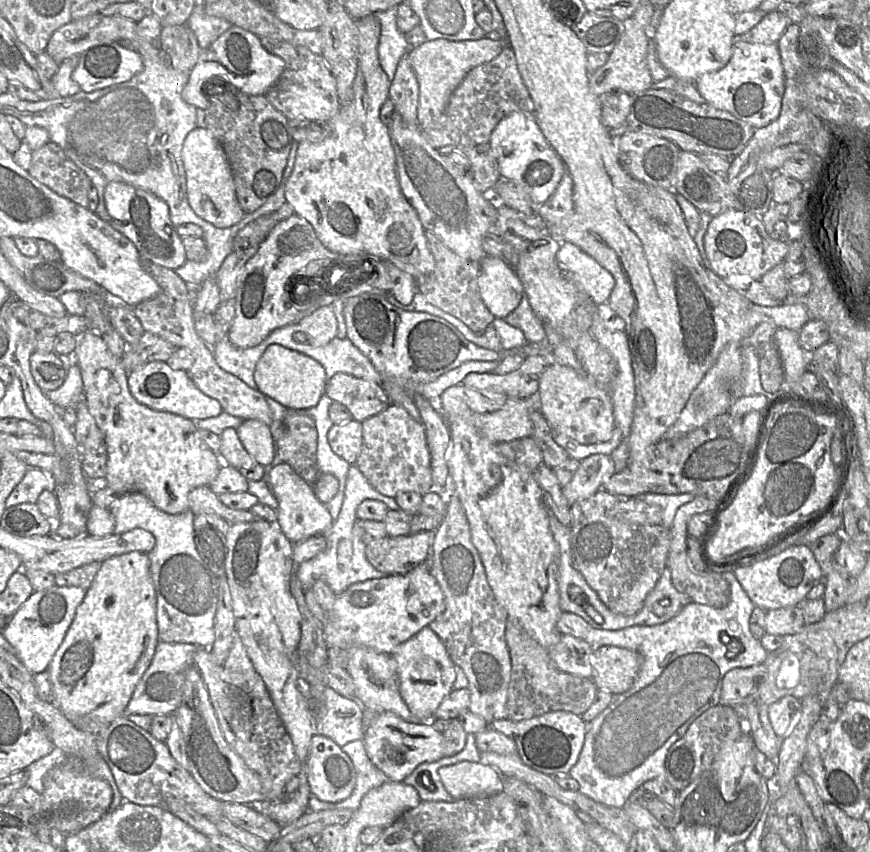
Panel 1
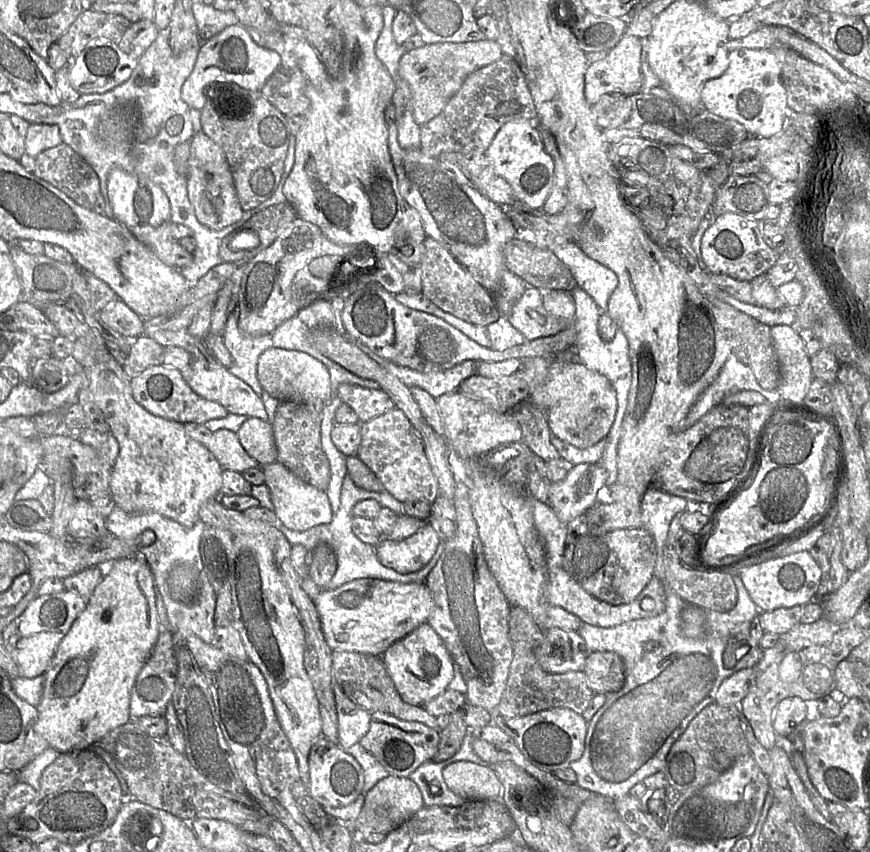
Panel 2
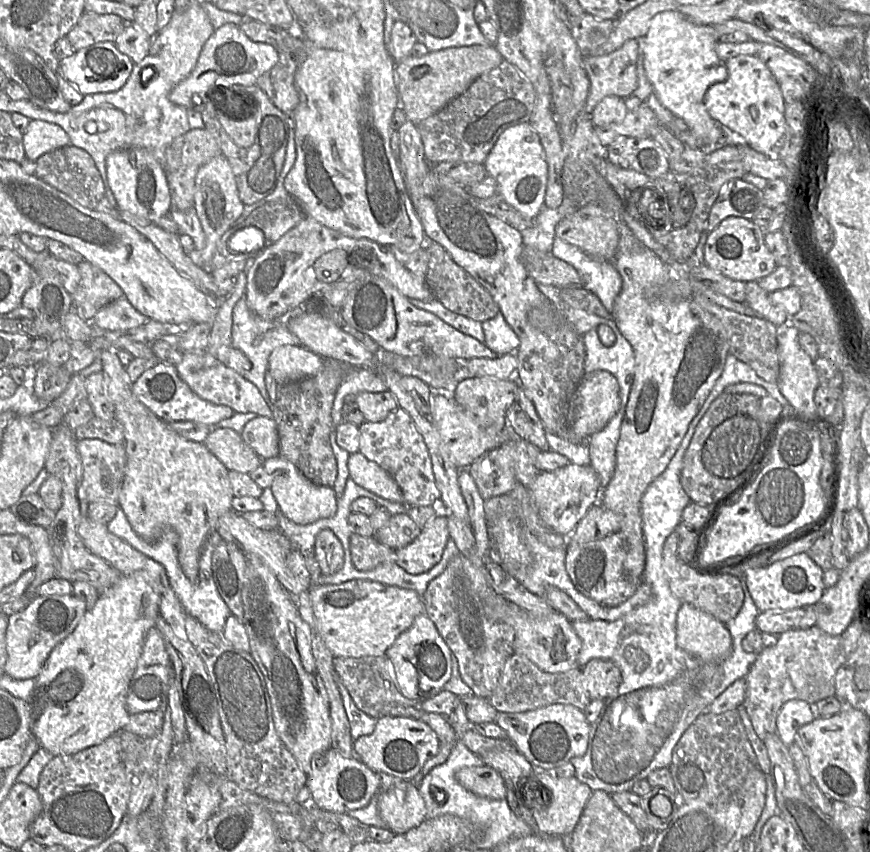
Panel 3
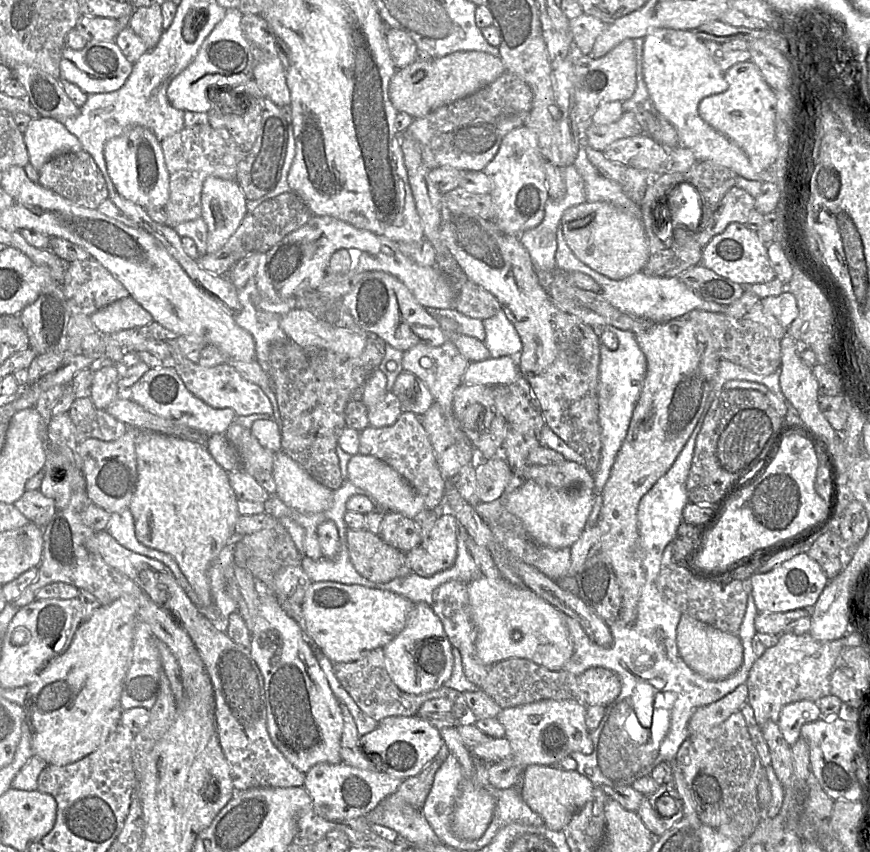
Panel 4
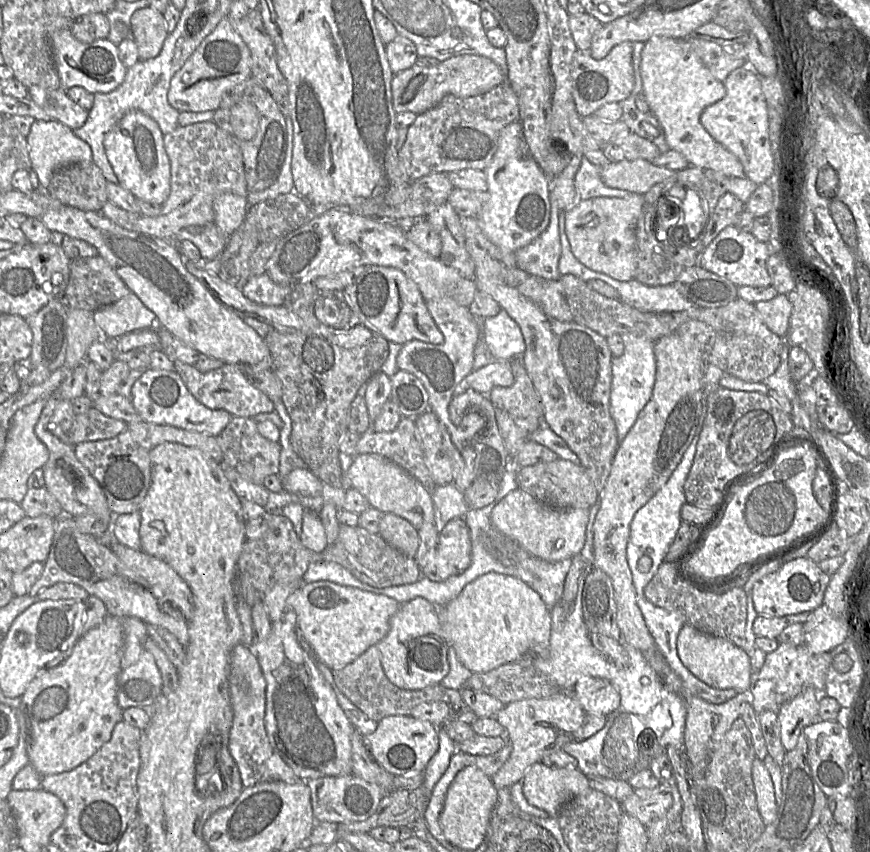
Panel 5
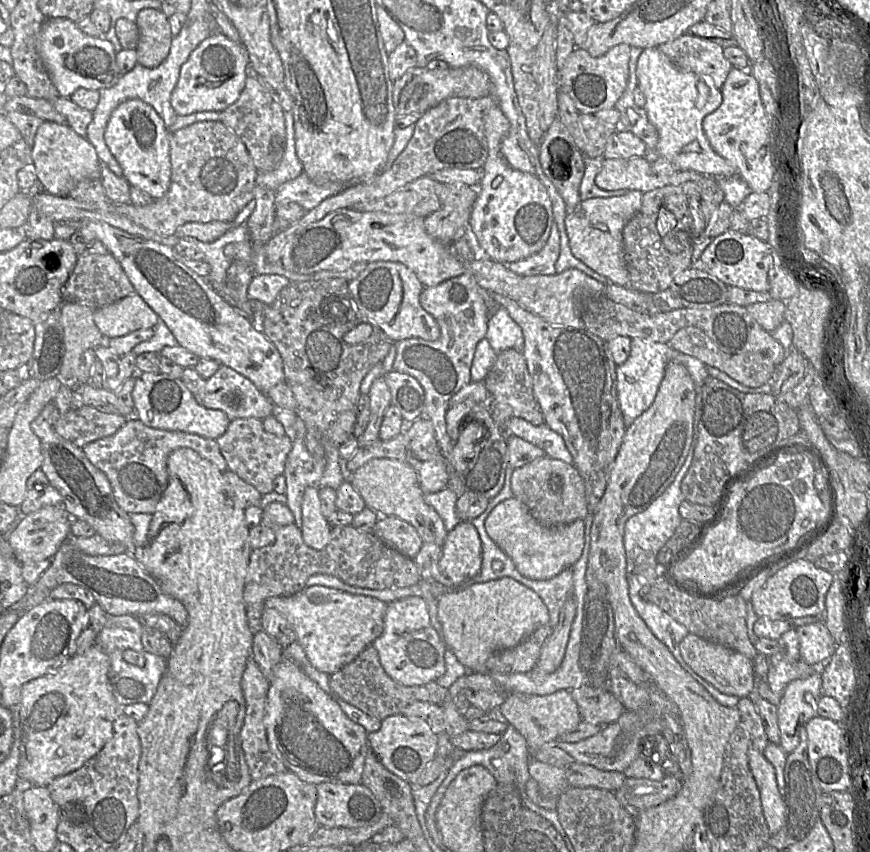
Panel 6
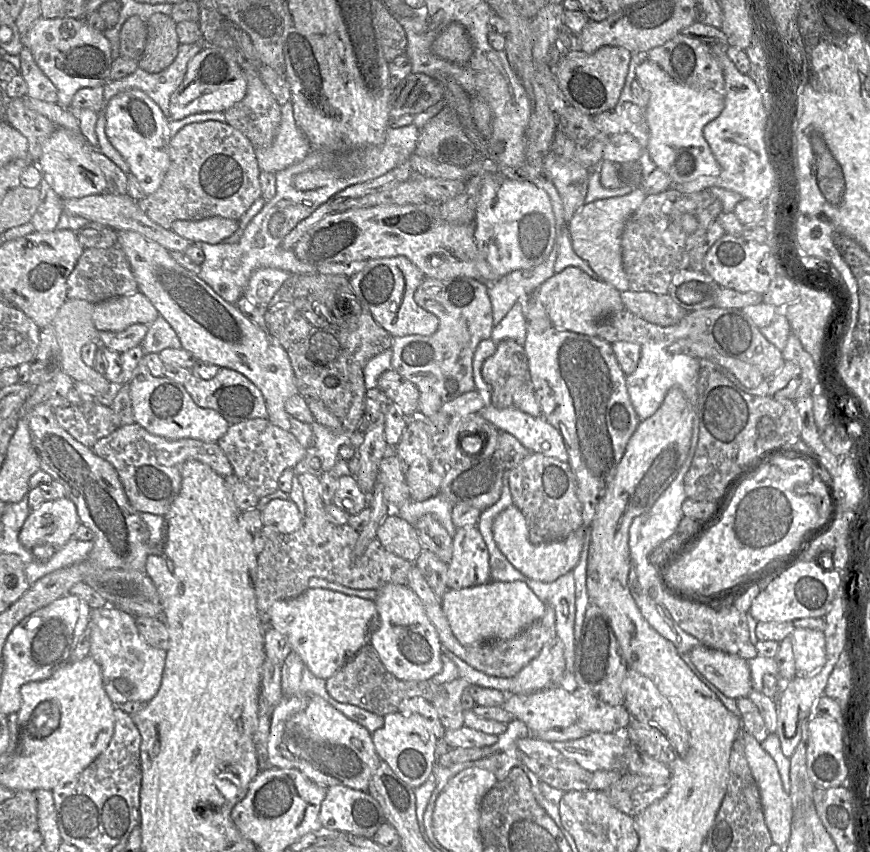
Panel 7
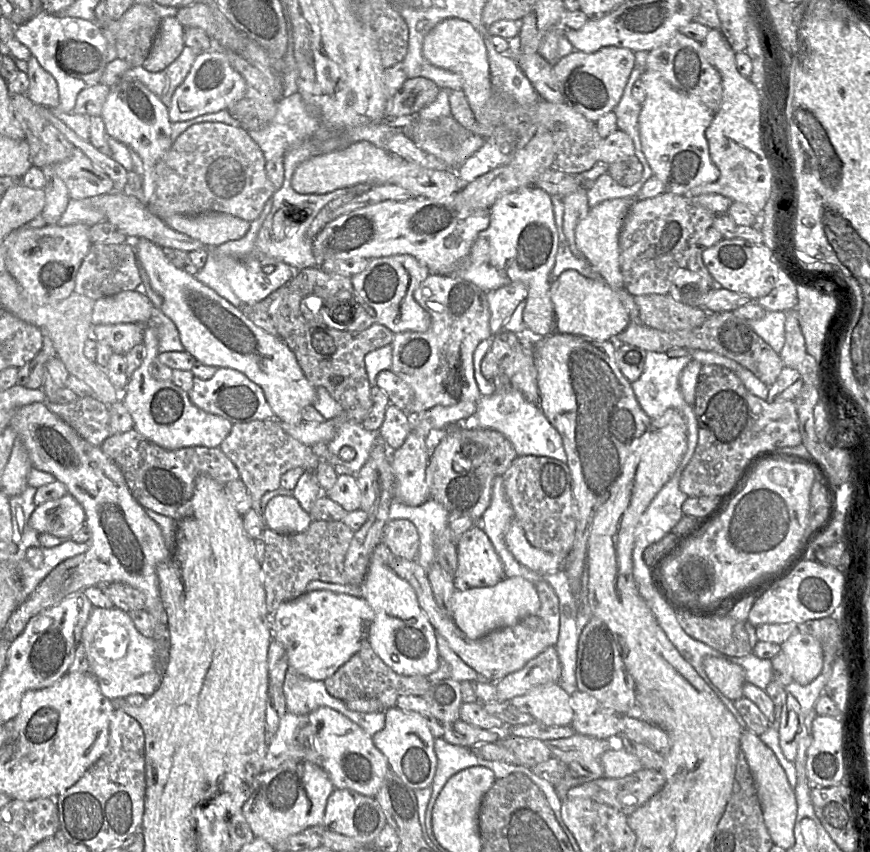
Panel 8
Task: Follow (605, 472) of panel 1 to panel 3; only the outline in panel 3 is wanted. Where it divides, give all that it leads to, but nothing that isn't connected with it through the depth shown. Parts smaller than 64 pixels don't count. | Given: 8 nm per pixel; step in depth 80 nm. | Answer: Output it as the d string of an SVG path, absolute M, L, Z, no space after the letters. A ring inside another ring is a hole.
M569 463L552 472L541 472L531 487L534 504L546 526L567 538L571 536L589 509L596 504L600 480L591 465Z

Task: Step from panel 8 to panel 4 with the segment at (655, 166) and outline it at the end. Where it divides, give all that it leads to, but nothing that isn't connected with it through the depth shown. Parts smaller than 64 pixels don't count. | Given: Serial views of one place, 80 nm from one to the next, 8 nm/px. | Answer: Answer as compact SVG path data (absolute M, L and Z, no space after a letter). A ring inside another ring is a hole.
M650 30L643 48L643 77L653 105L676 129L679 145L690 149L698 161L710 161L732 170L738 176L760 181L760 174L753 168L746 153L699 115L698 107L703 98L728 88L725 72L709 54L705 41L691 30Z

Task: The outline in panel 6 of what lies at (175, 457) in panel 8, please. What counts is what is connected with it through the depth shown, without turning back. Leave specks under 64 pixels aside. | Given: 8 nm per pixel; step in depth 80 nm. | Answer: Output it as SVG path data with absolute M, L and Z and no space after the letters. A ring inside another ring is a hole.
M135 416L128 418L125 425L115 434L93 441L82 447L82 450L87 459L107 476L114 498L122 510L128 514L152 515L168 486L167 459L179 448L194 450L222 473L228 470L216 440L186 432L154 429L143 424Z

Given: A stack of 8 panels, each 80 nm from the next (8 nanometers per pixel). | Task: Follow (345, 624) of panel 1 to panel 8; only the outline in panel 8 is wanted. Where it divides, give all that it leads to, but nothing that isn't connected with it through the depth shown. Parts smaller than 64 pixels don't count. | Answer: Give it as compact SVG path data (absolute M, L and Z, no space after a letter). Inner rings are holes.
M315 590L277 608L272 615L272 637L286 650L290 668L308 679L325 681L361 649L374 618L363 597Z

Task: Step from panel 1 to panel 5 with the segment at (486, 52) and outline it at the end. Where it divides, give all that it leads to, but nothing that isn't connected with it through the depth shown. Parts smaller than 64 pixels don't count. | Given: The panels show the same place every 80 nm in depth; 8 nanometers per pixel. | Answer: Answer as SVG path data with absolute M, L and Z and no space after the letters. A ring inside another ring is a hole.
M474 54L453 56L438 65L426 67L415 63L413 66L394 74L391 82L392 104L395 112L421 114L444 97L471 97L483 94L506 81L506 77L491 59Z

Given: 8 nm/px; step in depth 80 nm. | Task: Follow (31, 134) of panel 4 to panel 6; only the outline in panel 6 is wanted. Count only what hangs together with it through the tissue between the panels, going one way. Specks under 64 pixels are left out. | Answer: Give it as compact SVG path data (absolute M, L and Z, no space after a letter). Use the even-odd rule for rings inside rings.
M43 121L31 147L34 172L45 192L68 197L70 191L82 180L100 179L101 162L91 143L78 135L67 124Z

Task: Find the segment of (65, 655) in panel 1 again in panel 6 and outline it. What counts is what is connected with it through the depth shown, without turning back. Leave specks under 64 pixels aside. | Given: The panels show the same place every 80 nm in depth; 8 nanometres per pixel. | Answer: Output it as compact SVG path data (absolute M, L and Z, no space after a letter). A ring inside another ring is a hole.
M95 644L82 654L74 654L56 672L50 672L26 683L22 688L21 702L18 706L21 720L21 745L18 778L25 779L33 786L47 787L54 779L72 773L81 768L93 758L112 738L113 723L121 714L121 708L116 702L108 678L110 661L108 656Z

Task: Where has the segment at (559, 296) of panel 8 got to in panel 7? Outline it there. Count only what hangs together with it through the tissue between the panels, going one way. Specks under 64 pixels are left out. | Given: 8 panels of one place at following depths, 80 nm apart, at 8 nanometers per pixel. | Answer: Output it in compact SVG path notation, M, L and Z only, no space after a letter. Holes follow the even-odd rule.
M572 266L545 280L531 295L543 304L554 327L590 336L597 336L597 324L604 315L625 309L618 290Z

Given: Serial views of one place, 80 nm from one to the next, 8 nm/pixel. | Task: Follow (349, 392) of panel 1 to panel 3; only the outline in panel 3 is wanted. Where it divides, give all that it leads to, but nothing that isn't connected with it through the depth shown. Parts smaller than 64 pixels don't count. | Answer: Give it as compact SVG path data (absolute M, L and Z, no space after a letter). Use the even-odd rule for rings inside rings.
M388 390L383 392L361 392L354 397L353 401L368 422L381 422L398 408L395 396Z

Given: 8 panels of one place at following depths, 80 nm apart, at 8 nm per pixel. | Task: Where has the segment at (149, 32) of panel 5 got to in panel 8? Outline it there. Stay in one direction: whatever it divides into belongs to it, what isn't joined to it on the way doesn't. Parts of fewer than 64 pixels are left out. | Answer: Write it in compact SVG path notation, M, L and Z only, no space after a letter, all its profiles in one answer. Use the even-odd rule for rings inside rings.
M176 17L163 18L151 51L142 67L149 72L157 73L172 64L185 47L184 31L185 27Z

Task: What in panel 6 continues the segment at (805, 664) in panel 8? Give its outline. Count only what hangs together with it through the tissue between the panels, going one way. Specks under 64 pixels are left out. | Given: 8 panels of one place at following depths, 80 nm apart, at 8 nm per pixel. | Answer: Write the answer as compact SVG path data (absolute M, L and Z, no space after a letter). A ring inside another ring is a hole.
M822 620L796 628L800 659L812 666L823 666L836 650L836 642Z

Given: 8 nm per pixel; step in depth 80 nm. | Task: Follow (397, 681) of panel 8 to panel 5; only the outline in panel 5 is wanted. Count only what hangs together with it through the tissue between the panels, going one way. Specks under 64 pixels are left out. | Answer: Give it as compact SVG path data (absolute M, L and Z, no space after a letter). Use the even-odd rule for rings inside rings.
M377 645L369 647L352 663L332 670L332 674L339 690L364 714L376 722L392 715L410 715L412 709L422 702L439 701L453 704L463 700L460 690L447 688L440 684L419 690L406 690L395 686L383 671Z

